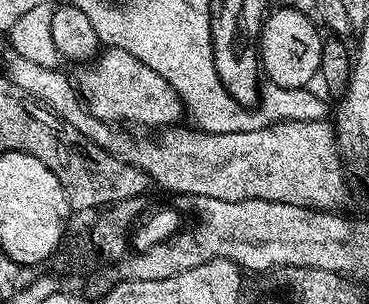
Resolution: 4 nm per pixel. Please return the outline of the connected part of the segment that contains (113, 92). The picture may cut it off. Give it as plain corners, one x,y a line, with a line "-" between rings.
105,47
95,60
83,65
79,71
80,73
74,76
76,91
80,93
80,99
84,101
88,111
99,120
105,122
121,120
124,124
141,124
144,128
160,130
165,126
175,125
179,121
176,119
182,116
180,96
170,86
170,82
166,82
166,78
162,78
158,70
150,70
146,62
138,62
138,58
134,58
134,54
126,50

